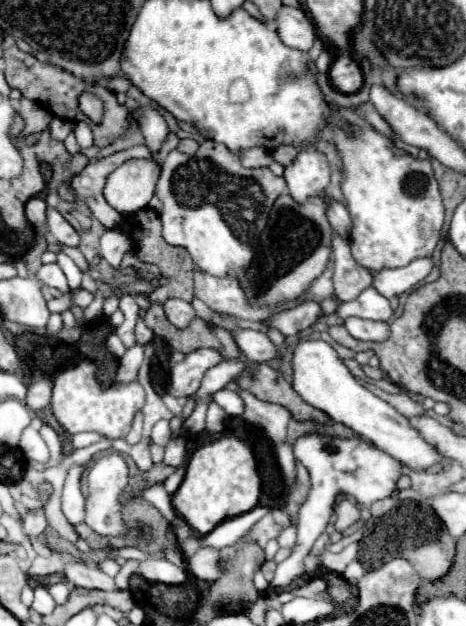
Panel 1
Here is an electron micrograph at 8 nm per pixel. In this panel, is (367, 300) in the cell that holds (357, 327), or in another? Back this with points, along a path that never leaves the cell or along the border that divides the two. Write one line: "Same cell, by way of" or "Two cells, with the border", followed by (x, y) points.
Two cells, with the border (341, 321), (353, 316), (361, 317), (362, 319), (371, 319), (372, 321), (380, 321)

